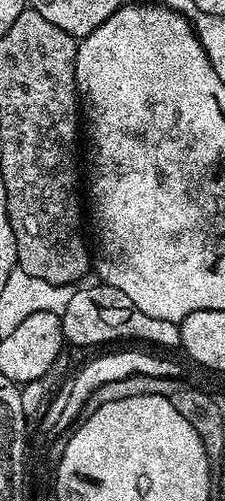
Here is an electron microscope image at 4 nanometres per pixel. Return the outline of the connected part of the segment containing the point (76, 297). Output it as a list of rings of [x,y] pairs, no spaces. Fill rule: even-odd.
[[[107,284],[96,286],[81,285],[81,290],[73,289],[70,293],[70,304],[66,304],[60,315],[65,343],[71,346],[100,346],[103,342],[116,342],[119,338],[133,338],[133,343],[153,342],[156,346],[180,346],[180,327],[170,320],[158,320],[154,316],[146,316],[142,308],[130,300],[118,288]]]

